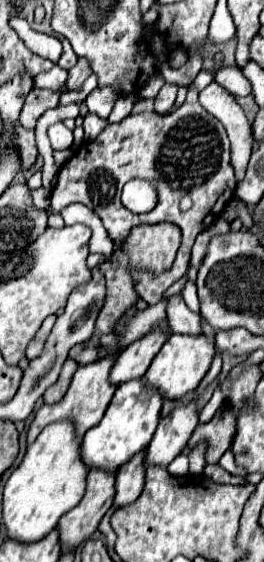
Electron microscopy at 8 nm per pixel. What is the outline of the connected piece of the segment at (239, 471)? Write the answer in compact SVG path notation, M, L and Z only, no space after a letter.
M230 449L222 455L218 464L232 475L245 477L248 474L245 469L237 467L233 452Z

